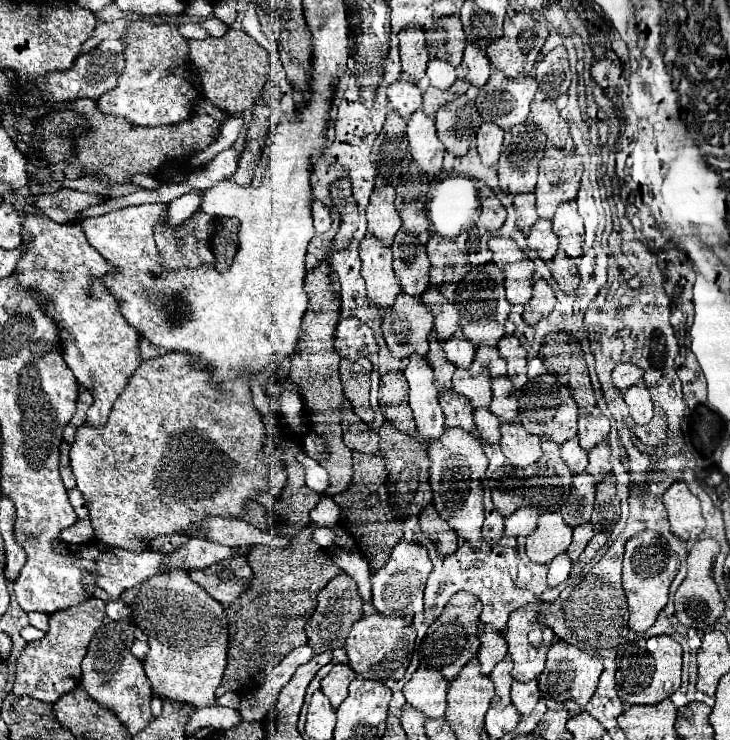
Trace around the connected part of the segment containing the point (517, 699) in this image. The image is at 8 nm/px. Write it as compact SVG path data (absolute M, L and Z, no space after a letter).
M536 679L528 683L520 683L520 681L512 683L512 705L518 709L520 715L530 715L538 699L540 699L540 691Z

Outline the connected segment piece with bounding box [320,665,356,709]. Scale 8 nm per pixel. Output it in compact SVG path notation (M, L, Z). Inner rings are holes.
M334 665L334 669L322 679L320 689L330 699L334 709L346 699L348 685L354 677L356 677L356 673L348 665Z

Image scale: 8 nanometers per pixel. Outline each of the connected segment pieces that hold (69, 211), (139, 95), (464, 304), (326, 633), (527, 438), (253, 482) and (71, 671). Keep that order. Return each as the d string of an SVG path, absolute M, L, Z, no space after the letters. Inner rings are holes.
M60 187L54 193L34 195L34 209L48 215L56 223L68 223L70 217L76 217L76 213L96 203L100 203L100 195L80 193L64 187Z
M134 21L130 23L126 41L126 67L118 77L118 85L106 91L96 101L98 111L108 115L122 115L134 127L174 125L188 119L192 111L192 101L202 99L204 93L196 73L188 65L188 43L180 35L178 25L154 25L146 21ZM178 59L184 59L184 65L180 65Z
M486 263L482 267L468 271L468 275L458 283L454 303L460 311L460 327L462 327L462 333L466 335L466 339L474 347L480 347L480 345L496 347L504 335L504 323L510 313L510 303L504 297L502 271L494 263Z
M340 573L336 575L320 593L318 593L318 607L316 611L312 613L312 617L308 619L306 623L306 635L308 635L308 645L316 647L328 647L328 649L336 649L336 647L342 647L348 633L350 633L350 627L354 621L358 621L362 617L362 599L358 595L358 587L356 587L356 581L346 575L346 573Z
M502 423L500 425L500 447L508 457L512 467L528 467L540 459L540 437L530 435L518 423Z
M166 353L156 359L142 361L140 367L130 377L126 389L120 393L120 397L112 405L112 413L108 417L108 423L104 427L90 427L80 425L76 431L76 441L70 447L70 465L78 481L78 489L82 491L84 499L88 501L90 511L90 523L94 527L94 539L104 543L112 549L126 549L132 553L142 553L148 549L148 541L162 535L190 535L202 529L204 519L208 517L234 517L240 519L246 513L246 507L258 497L260 493L270 493L272 497L280 497L282 489L286 485L286 463L280 455L266 455L264 445L268 443L268 431L262 423L260 411L252 403L250 395L250 377L238 377L224 385L220 393L214 393L214 389L206 383L208 375L202 375L200 371L192 369L190 357L186 353Z
M83 572L82 581L84 586L90 590L92 599L82 601L82 605L74 605L74 607L52 613L48 633L40 641L30 641L24 653L18 657L18 671L16 671L16 681L12 689L16 697L30 695L44 703L56 703L64 693L78 687L80 663L86 655L90 639L94 637L96 629L102 625L106 617L104 602L110 598L106 591L95 584L96 579L89 572Z

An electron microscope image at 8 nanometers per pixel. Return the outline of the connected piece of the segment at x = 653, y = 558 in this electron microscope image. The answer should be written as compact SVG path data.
M642 531L628 539L626 553L624 553L624 565L622 565L622 585L628 599L628 627L636 633L648 631L658 613L664 609L668 601L668 587L672 579L678 573L680 559L678 555L668 547L668 543L656 533L656 531Z

